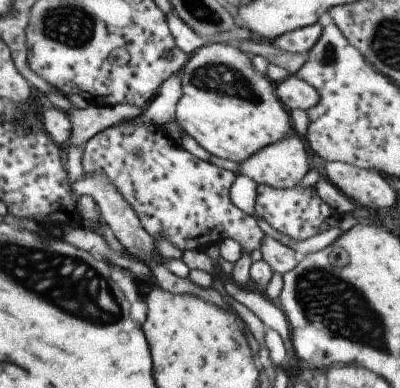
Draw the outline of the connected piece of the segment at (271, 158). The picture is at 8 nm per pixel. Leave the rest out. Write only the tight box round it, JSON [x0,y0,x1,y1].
[233,134,309,189]

